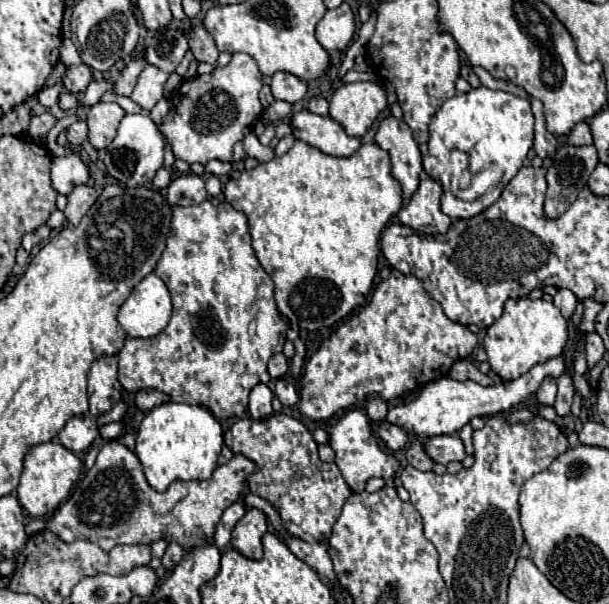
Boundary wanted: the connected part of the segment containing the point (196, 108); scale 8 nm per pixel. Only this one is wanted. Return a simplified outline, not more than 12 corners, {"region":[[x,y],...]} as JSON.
{"region":[[246,54],[178,86],[156,126],[188,164],[232,160],[262,114]]}

